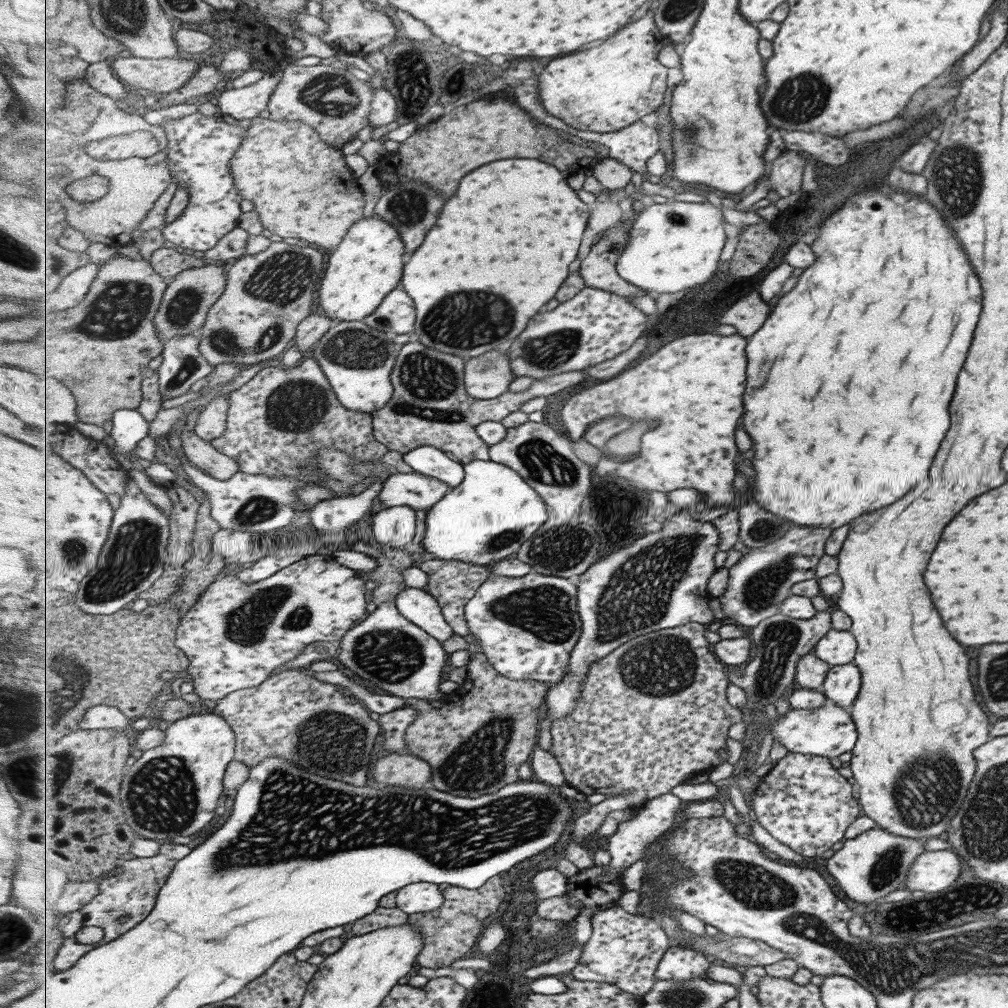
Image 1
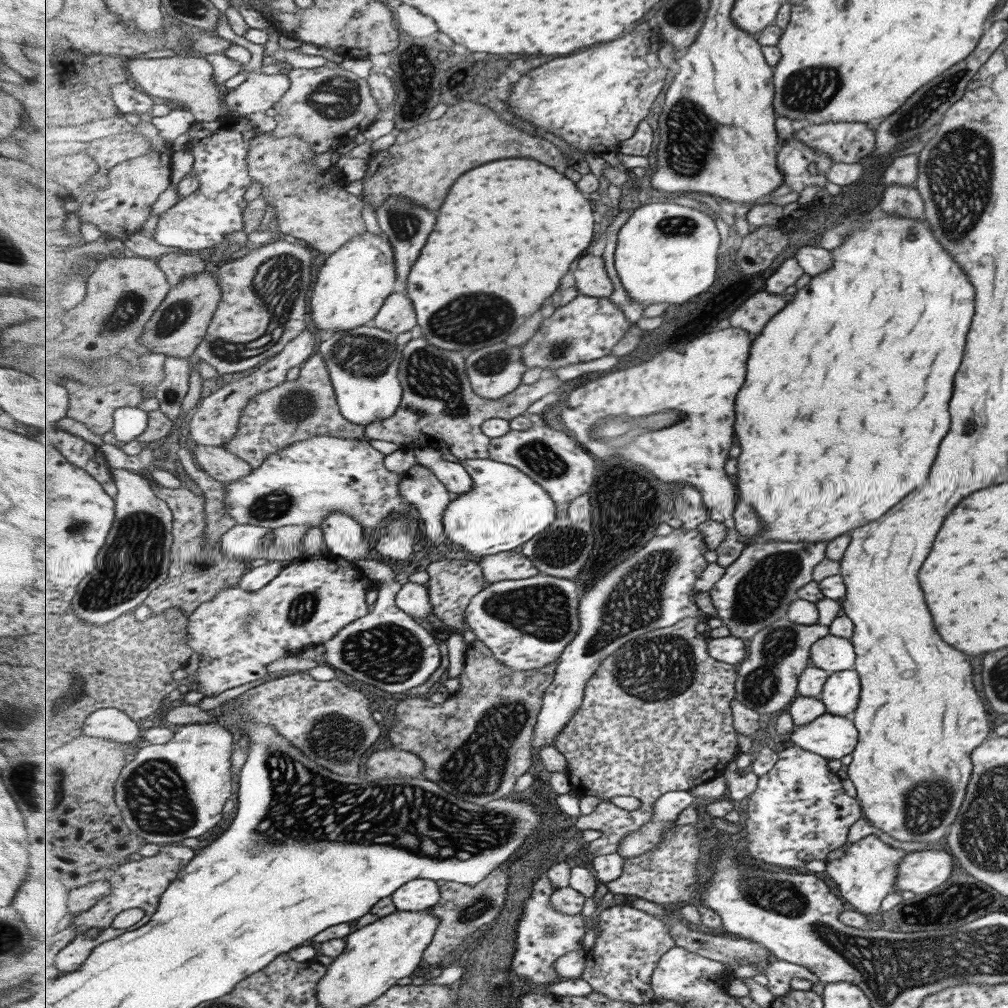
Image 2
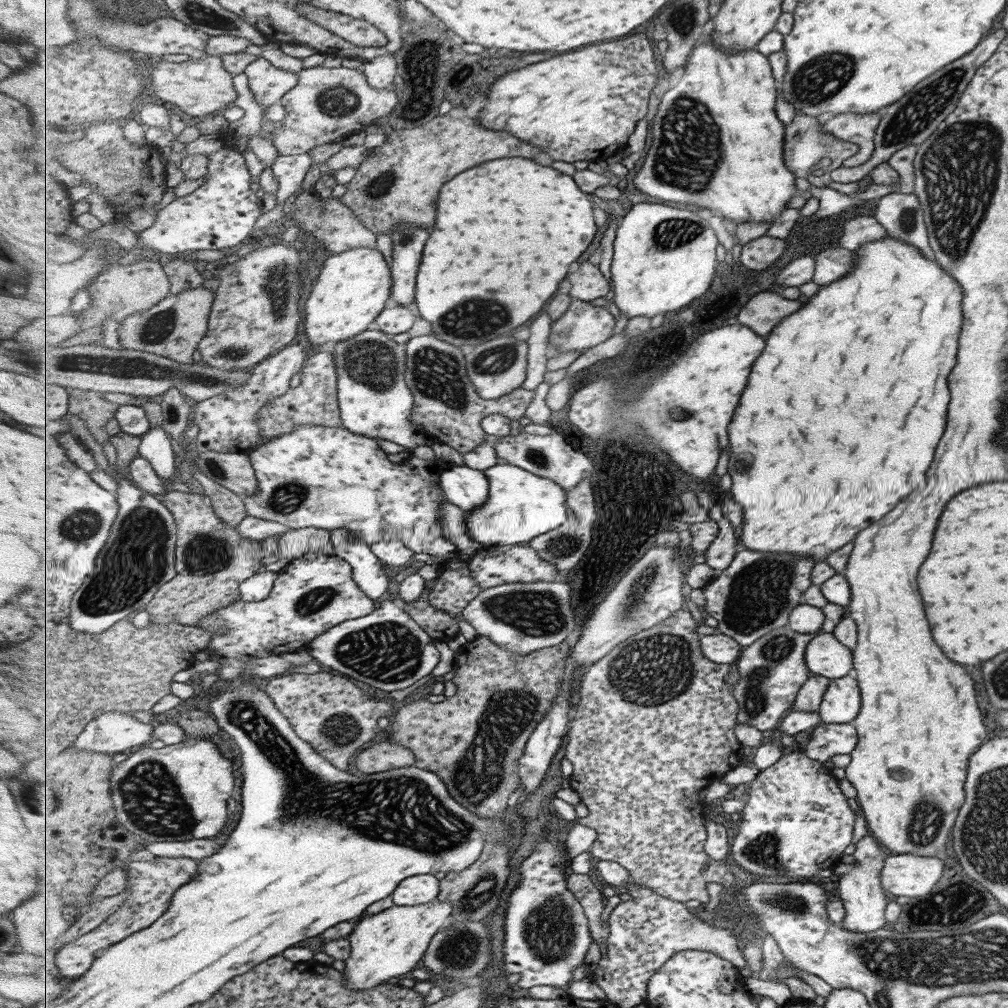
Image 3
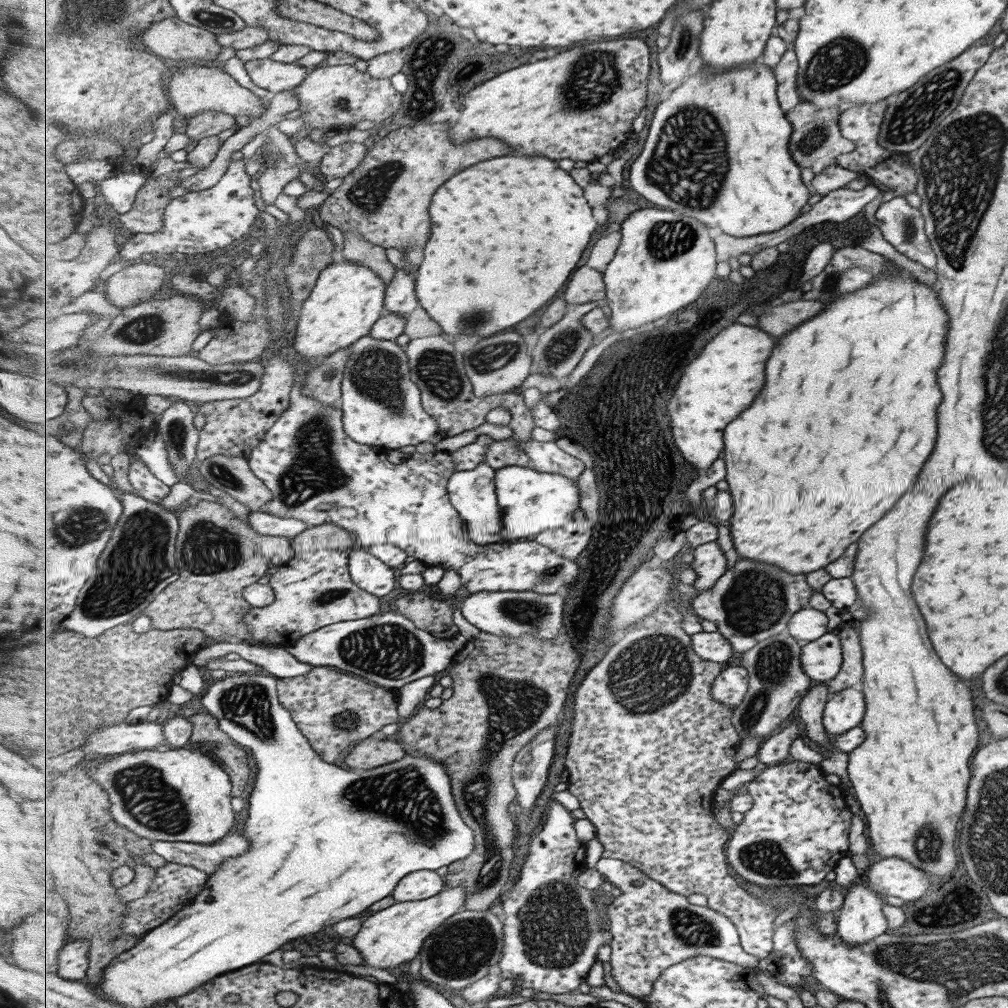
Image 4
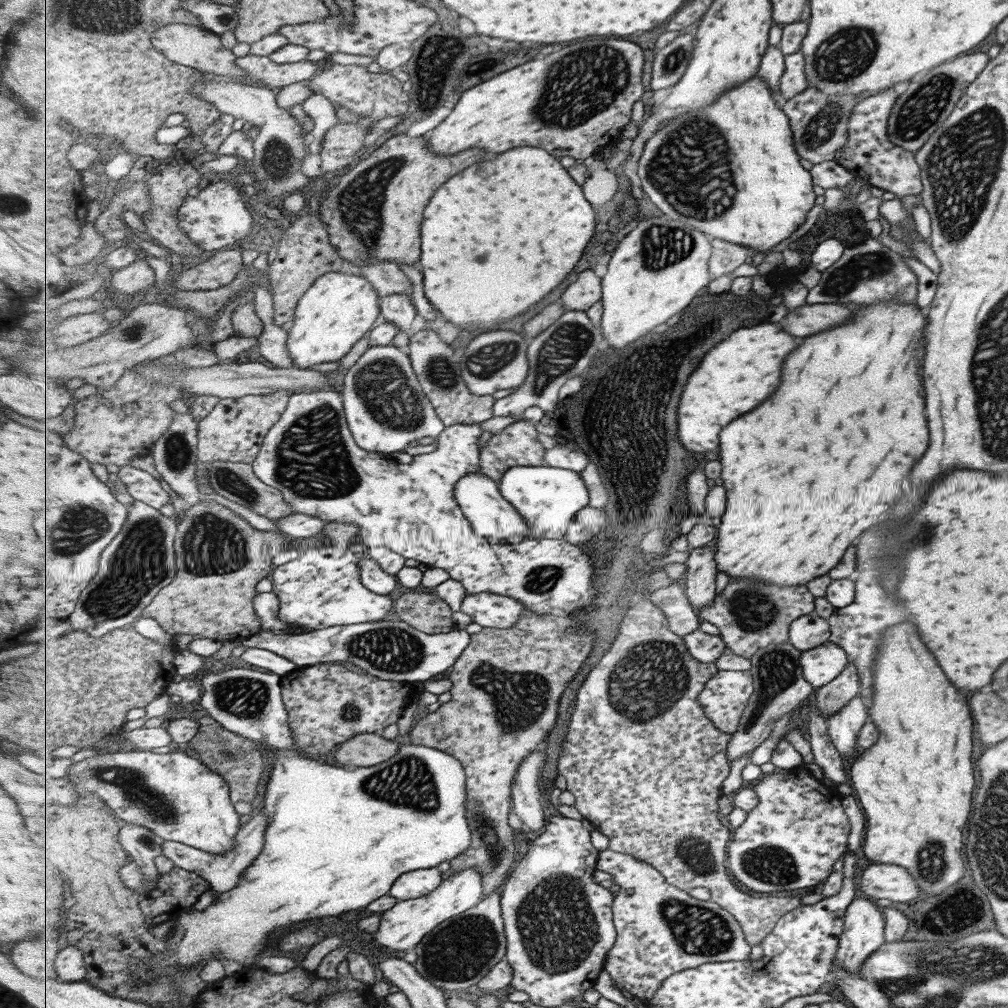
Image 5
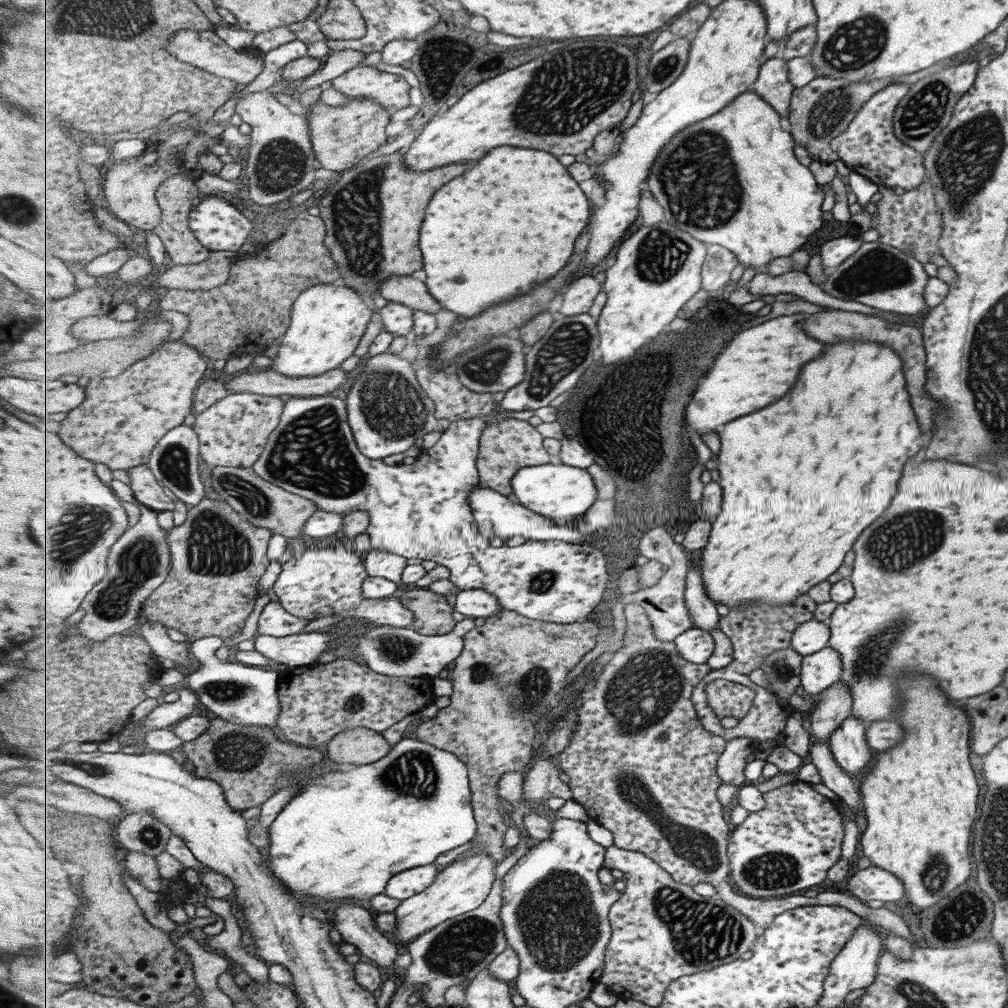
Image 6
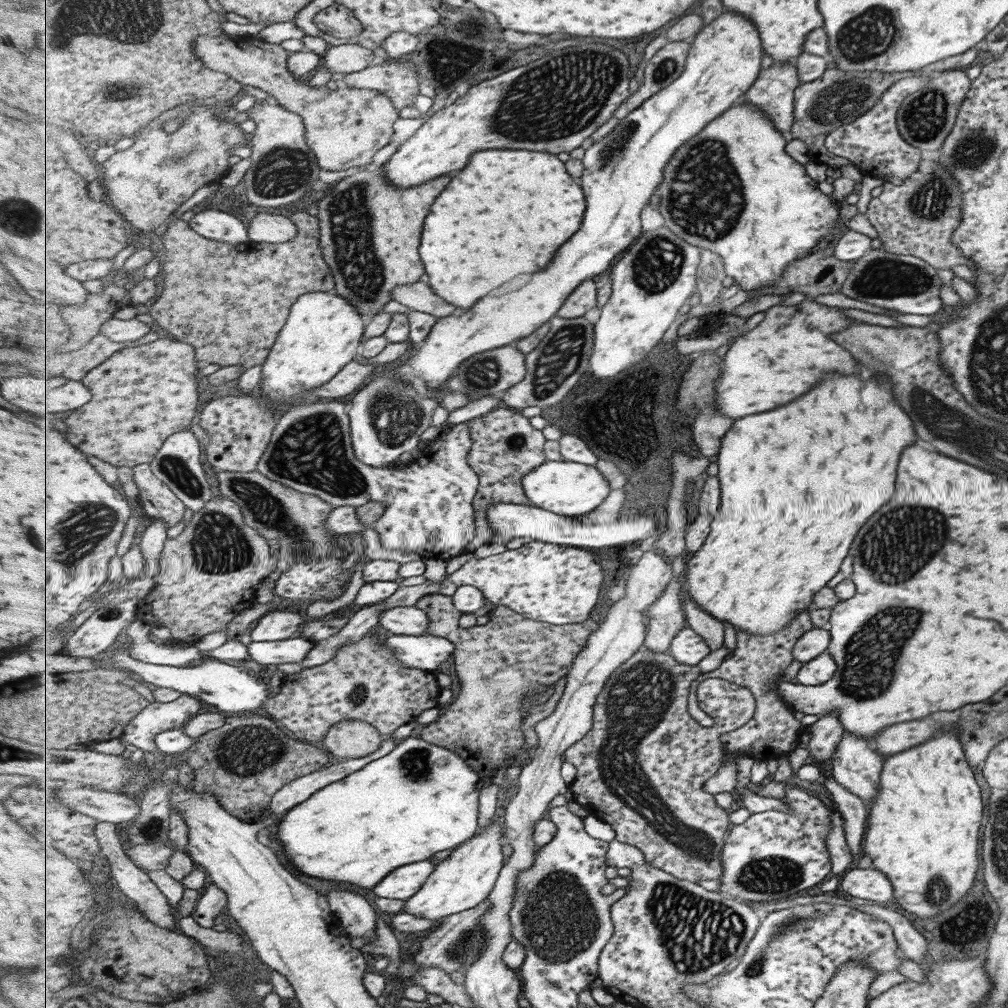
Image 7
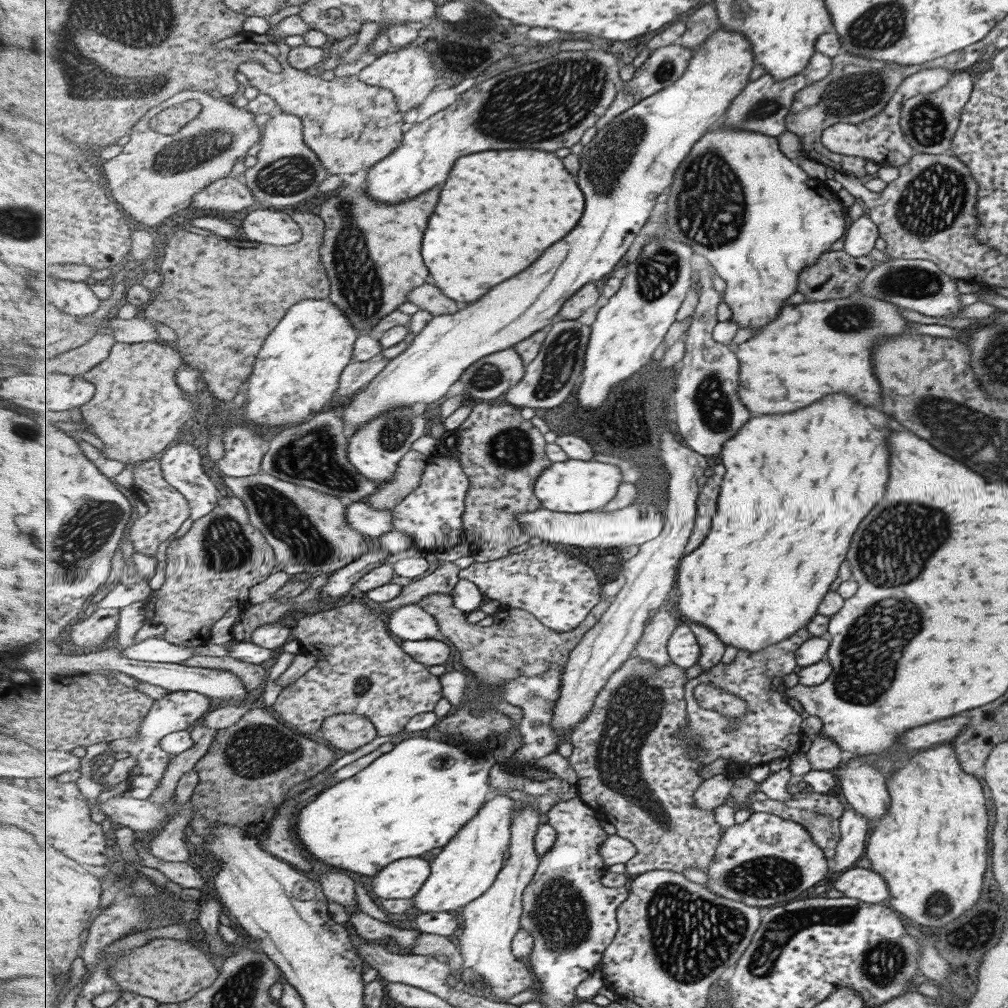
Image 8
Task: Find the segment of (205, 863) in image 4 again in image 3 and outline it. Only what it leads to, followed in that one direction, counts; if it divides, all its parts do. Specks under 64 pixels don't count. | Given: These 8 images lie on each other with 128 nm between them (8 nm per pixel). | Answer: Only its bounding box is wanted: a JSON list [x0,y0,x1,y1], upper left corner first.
[143,838,221,863]

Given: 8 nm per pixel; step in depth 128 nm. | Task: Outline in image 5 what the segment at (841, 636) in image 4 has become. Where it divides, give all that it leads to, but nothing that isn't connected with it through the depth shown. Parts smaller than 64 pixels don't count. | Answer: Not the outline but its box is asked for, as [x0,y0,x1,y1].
[815,660,859,719]

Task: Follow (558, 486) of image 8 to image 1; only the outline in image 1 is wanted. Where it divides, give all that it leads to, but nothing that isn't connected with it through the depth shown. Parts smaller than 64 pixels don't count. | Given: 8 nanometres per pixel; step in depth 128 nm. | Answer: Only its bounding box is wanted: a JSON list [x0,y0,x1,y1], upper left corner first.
[423,460,552,565]

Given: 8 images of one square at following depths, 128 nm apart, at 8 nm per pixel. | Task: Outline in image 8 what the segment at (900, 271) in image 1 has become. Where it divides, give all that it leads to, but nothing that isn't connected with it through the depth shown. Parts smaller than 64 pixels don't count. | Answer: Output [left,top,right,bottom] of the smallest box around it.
[677,396,889,652]

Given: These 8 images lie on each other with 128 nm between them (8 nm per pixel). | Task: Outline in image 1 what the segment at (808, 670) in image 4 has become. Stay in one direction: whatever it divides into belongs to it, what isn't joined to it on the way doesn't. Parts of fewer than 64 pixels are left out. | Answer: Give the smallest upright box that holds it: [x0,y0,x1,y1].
[811,629,856,666]

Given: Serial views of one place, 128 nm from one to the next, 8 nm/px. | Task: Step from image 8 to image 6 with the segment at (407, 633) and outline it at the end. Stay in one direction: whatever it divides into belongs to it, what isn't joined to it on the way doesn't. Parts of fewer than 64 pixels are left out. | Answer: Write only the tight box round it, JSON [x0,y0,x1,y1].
[273,534,415,628]

